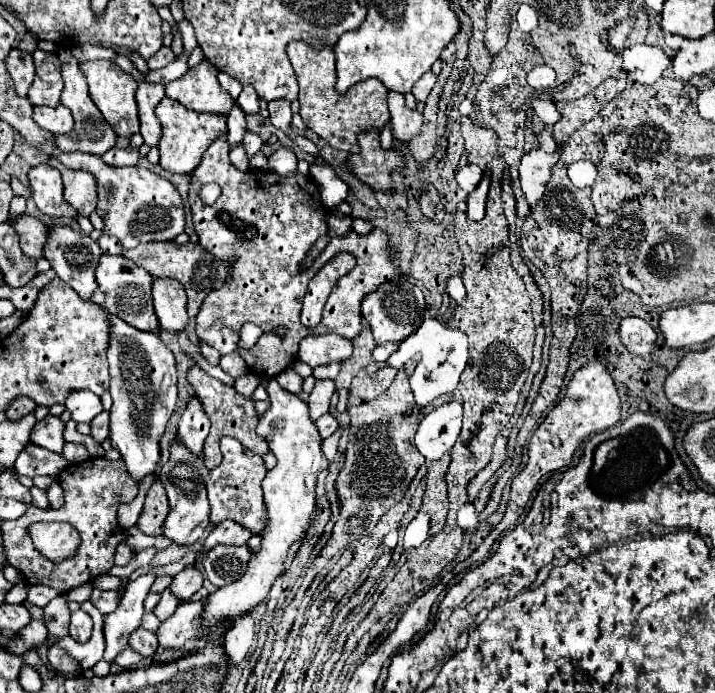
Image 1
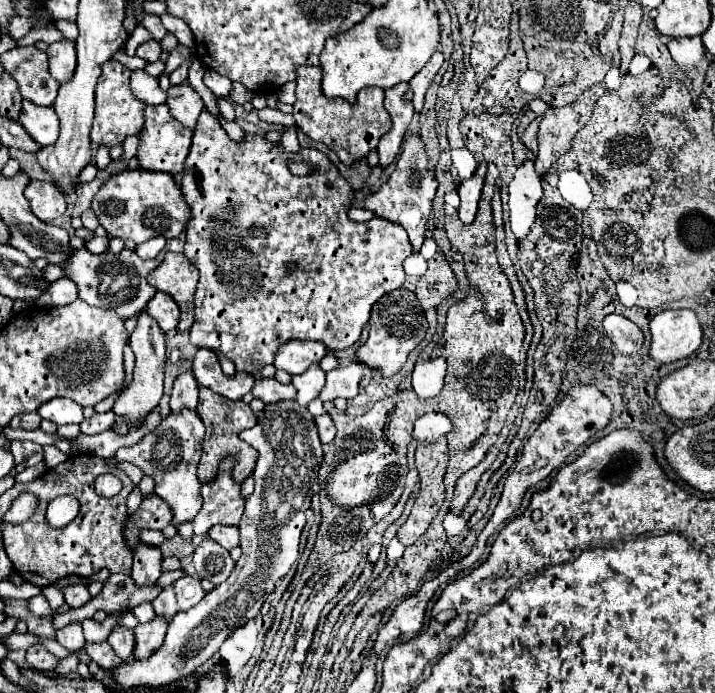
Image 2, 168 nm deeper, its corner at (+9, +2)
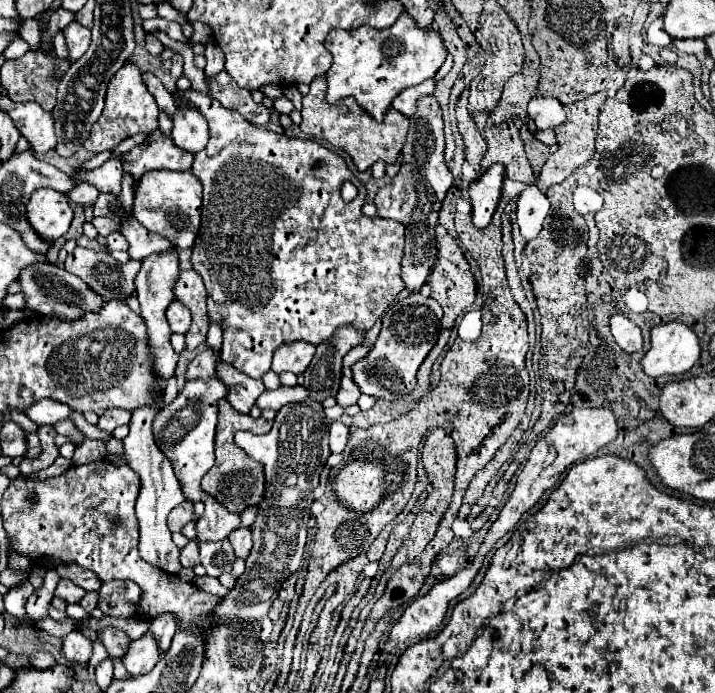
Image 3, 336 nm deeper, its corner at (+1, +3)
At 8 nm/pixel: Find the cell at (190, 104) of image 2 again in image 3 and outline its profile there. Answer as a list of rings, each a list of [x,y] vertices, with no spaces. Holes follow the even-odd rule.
[[[178,108],[172,120],[172,140],[178,148],[196,154],[208,144],[208,124],[194,108]]]

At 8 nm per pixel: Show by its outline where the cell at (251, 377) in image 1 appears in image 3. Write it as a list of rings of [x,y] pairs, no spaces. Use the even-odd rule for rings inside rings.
[[[218,322],[210,324],[210,332],[208,332],[208,338],[206,338],[206,344],[212,344],[214,348],[222,346],[222,326]]]

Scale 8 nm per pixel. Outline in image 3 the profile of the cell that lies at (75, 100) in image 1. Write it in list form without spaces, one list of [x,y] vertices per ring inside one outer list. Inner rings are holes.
[[[70,22],[62,32],[64,32],[64,38],[68,42],[70,62],[74,62],[76,58],[80,58],[88,50],[88,46],[90,46],[90,30],[84,28],[78,22]]]

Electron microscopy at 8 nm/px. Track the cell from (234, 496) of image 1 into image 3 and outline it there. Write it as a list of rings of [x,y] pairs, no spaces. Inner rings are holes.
[[[206,496],[204,504],[206,504],[206,510],[202,518],[196,520],[198,540],[218,542],[228,538],[228,534],[240,526],[240,516],[228,512],[222,504],[212,500],[212,496]]]

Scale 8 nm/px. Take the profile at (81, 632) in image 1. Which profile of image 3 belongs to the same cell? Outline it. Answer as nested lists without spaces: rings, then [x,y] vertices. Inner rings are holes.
[[[70,632],[64,638],[62,652],[70,662],[74,662],[78,666],[88,666],[88,660],[92,656],[92,642],[86,636],[82,636],[80,632]]]

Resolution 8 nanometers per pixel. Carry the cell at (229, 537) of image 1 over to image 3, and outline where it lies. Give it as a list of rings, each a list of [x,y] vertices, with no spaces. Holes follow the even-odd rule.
[[[236,528],[236,532],[232,532],[232,536],[228,536],[230,544],[234,546],[234,554],[242,560],[248,558],[250,550],[252,550],[252,534],[248,528]]]

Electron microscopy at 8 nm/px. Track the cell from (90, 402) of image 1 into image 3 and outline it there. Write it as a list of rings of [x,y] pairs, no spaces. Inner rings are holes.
[[[40,400],[28,408],[24,408],[24,414],[36,424],[36,426],[44,426],[44,424],[56,424],[58,420],[70,418],[70,408],[66,404],[60,404],[56,400]]]

